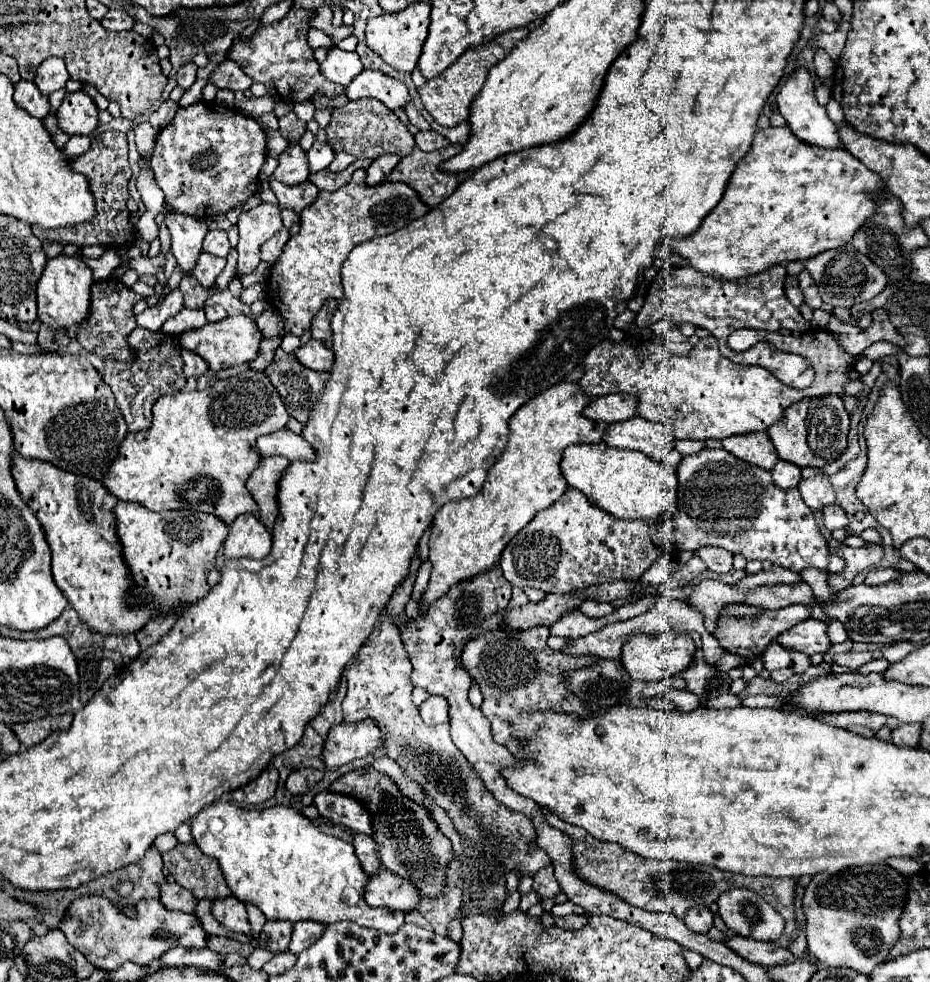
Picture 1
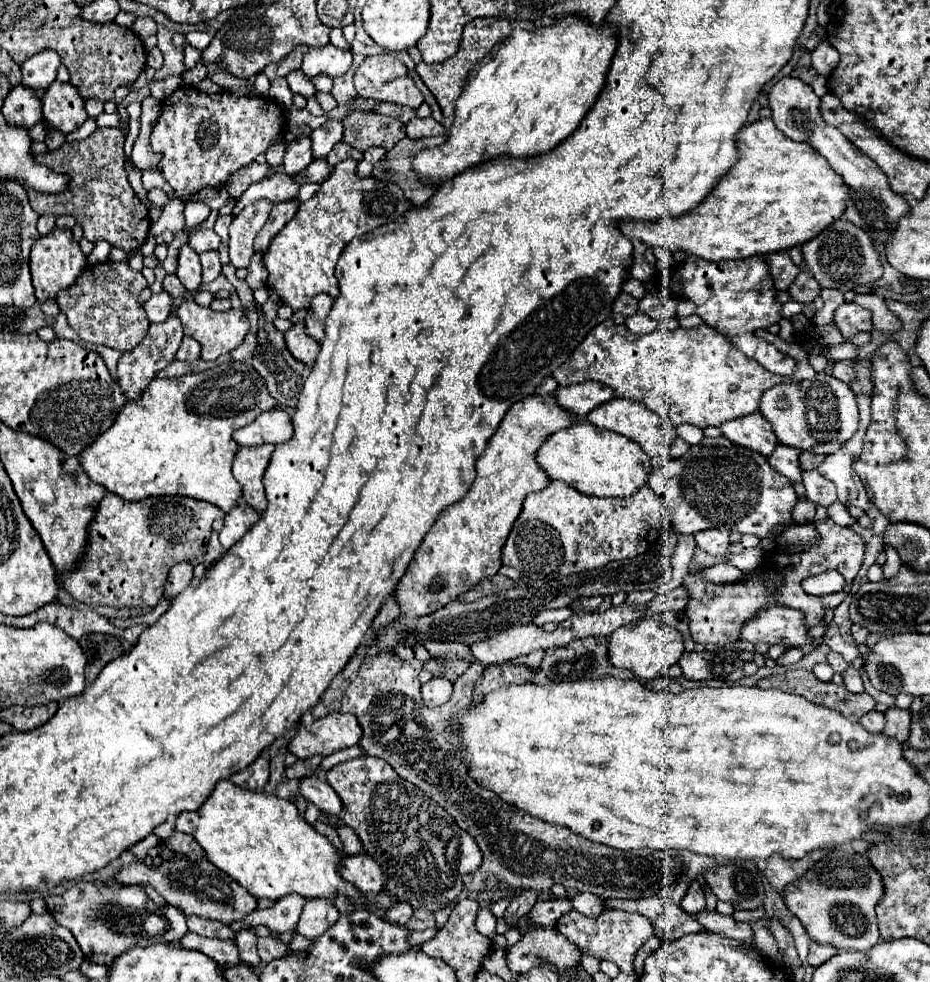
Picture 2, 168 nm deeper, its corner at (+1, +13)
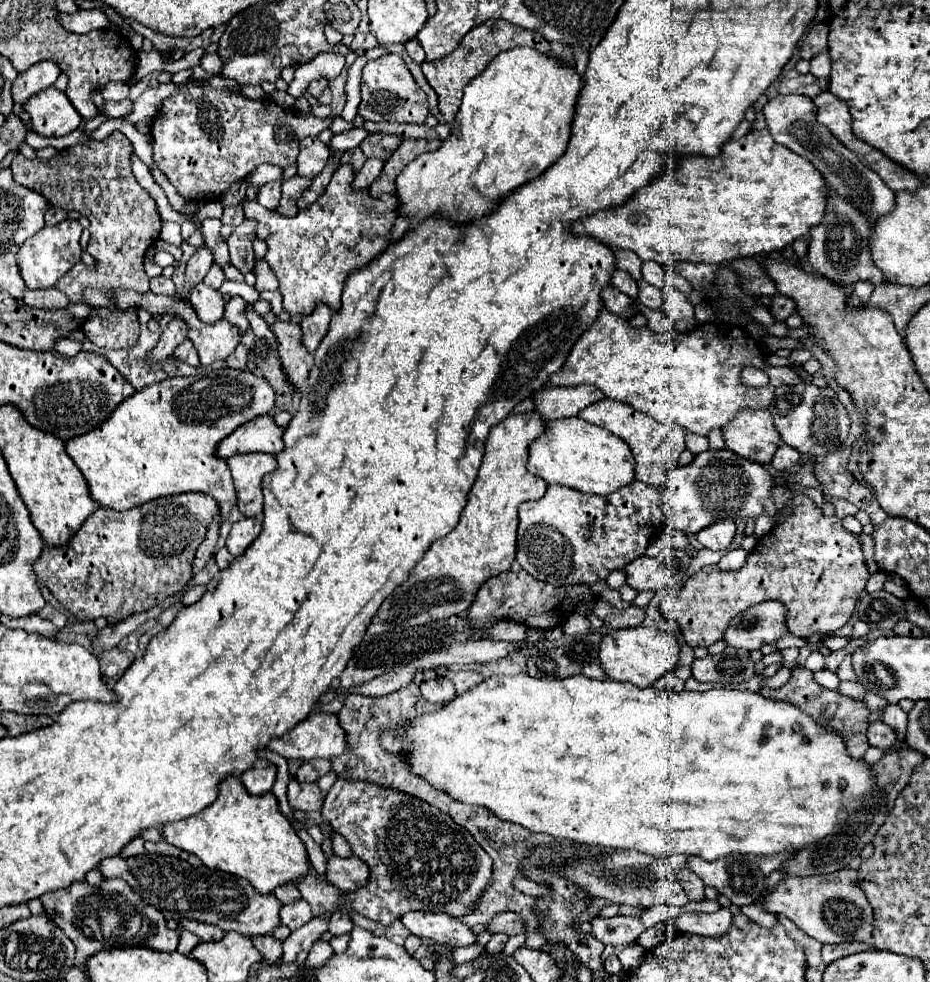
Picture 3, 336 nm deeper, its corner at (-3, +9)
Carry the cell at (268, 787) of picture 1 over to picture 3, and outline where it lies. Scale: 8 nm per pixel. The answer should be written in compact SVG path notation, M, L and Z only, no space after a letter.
M259 759L253 769L245 771L241 775L241 783L245 785L245 789L251 793L251 795L261 795L261 793L267 793L271 791L273 783L275 783L275 773L277 773L277 767L267 761L267 759Z

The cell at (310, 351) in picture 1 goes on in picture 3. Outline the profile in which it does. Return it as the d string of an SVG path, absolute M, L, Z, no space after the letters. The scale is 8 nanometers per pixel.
M277 321L275 325L271 325L271 329L277 335L283 369L289 375L289 381L293 381L293 385L299 390L305 384L313 365L313 355L303 345L301 325L291 321Z

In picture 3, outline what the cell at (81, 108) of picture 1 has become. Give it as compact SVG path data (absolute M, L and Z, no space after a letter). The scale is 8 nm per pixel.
M49 87L31 97L25 103L25 111L31 117L33 131L43 137L69 135L83 121L69 97L55 87Z

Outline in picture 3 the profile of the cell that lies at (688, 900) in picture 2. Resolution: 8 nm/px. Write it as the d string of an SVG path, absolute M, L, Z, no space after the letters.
M685 869L685 873L681 873L681 879L683 879L683 889L689 897L689 901L703 901L703 881L691 871L691 869Z

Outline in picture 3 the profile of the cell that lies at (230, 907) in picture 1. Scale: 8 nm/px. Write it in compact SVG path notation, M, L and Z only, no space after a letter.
M121 855L109 857L99 865L101 873L111 877L125 879L149 905L161 909L167 919L197 919L209 925L217 925L223 931L237 931L247 937L269 935L279 925L279 909L281 903L277 897L261 897L249 885L249 881L241 877L233 877L229 873L213 871L205 865L193 867L177 857L163 855L137 855L123 859Z

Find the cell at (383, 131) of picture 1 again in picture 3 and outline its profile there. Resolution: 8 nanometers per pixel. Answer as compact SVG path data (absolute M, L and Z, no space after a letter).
M371 133L371 135L367 135L361 141L359 149L363 151L365 157L379 157L379 159L385 161L399 147L399 143L401 143L401 137L397 137L397 135L391 135L391 133Z

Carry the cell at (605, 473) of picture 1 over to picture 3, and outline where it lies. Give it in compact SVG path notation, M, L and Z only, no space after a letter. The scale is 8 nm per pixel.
M579 417L571 419L561 419L561 421L549 421L549 429L529 445L529 463L527 469L529 473L543 477L549 485L565 485L571 489L577 489L581 493L591 493L591 495L609 495L621 487L627 487L635 481L635 459L625 441L609 433L607 429L601 429L593 423L581 421Z

